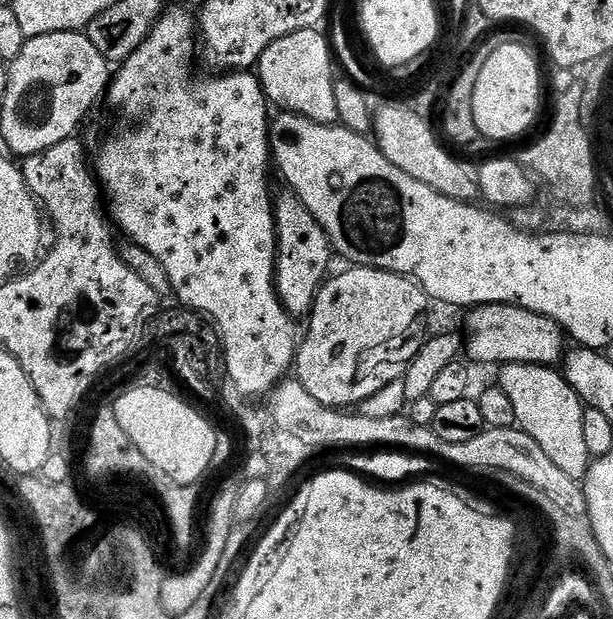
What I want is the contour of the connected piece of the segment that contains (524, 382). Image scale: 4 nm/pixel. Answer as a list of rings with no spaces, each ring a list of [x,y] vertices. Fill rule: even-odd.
[[[505,365],[498,373],[498,388],[503,389],[513,403],[515,425],[533,437],[558,470],[582,482],[593,459],[581,435],[581,415],[585,406],[577,391],[563,378],[562,372],[546,365]]]

